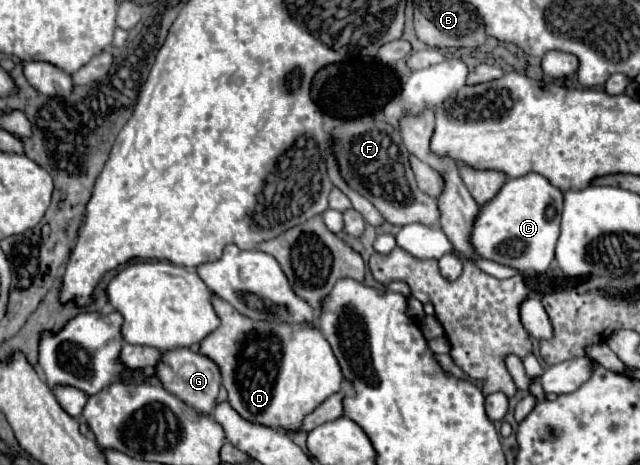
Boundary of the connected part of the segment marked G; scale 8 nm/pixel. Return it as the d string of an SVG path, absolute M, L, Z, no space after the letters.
M191 349L163 351L159 363L155 365L155 375L167 391L171 391L183 403L193 407L197 413L209 415L213 411L221 387L221 375L219 375L219 367L215 367L215 363L211 363L211 359L207 359L205 355L199 355Z

